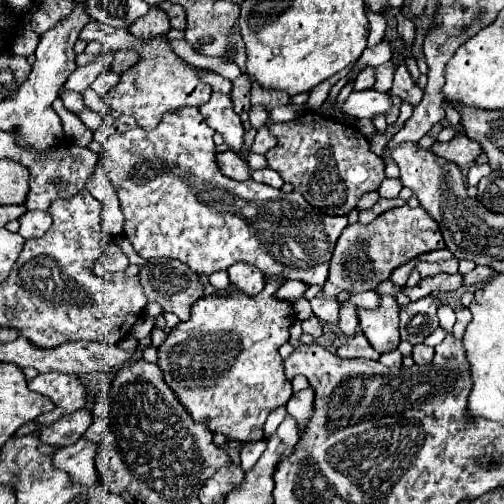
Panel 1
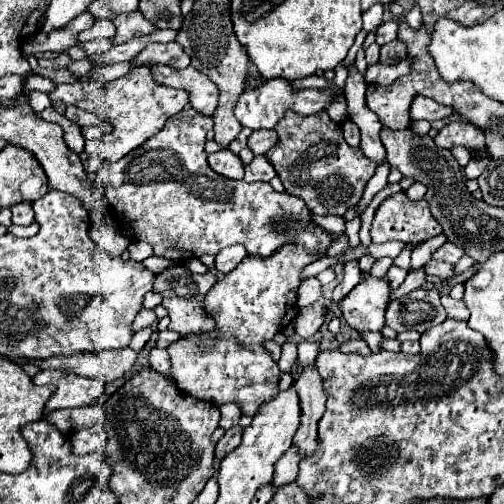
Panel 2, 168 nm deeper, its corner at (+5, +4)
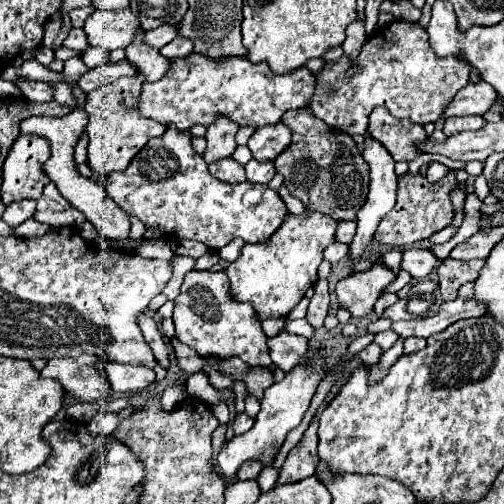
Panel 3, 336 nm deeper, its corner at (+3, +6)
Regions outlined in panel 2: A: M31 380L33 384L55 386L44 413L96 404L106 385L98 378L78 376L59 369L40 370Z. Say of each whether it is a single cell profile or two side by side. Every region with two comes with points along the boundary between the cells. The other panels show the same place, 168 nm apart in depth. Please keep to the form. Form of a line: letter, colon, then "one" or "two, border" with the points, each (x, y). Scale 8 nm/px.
A: one

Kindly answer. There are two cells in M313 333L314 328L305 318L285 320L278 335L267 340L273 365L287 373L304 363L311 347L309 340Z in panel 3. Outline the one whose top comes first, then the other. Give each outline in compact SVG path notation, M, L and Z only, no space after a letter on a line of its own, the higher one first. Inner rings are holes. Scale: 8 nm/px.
M297 318L296 320L288 321L285 320L283 328L292 334L305 337L307 340L310 340L314 333L314 328L308 324L308 321L305 318Z
M284 328L279 330L277 336L269 337L267 345L273 365L285 373L304 363L311 347L307 338L292 334Z

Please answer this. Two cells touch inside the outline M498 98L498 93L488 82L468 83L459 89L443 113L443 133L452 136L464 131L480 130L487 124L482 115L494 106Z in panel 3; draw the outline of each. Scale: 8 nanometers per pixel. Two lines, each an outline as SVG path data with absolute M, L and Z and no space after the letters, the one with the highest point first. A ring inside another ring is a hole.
M488 82L468 83L450 101L444 118L452 116L484 115L499 98L498 93Z
M480 115L452 116L445 118L443 133L446 136L452 136L452 134L464 131L476 131L483 128L485 124L487 124L487 121Z

